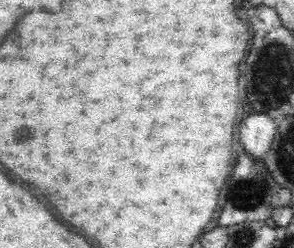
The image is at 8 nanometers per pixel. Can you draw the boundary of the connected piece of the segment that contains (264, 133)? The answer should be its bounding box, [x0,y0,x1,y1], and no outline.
[240,110,277,157]

